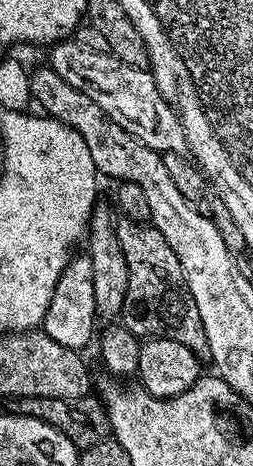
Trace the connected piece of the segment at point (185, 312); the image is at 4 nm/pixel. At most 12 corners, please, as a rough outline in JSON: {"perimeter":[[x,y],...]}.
{"perimeter":[[116,220],[119,314],[138,338],[207,357],[178,254],[151,223]]}

